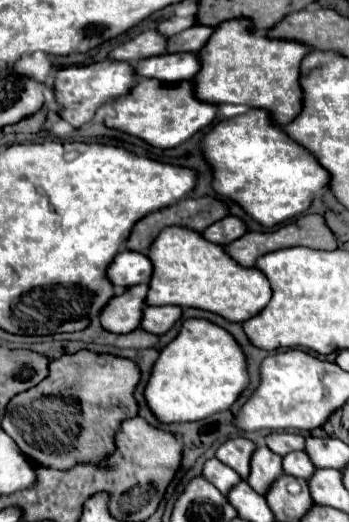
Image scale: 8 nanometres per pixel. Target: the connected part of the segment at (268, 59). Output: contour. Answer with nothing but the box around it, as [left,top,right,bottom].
[194,19,310,125]

